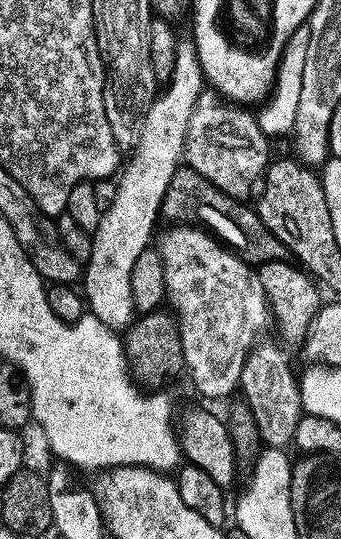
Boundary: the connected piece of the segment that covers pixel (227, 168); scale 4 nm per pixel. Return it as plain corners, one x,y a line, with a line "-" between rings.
202,91
190,120
187,145
188,167
230,194
247,191
249,183
260,181
271,164
270,141
258,124
258,117
237,108
240,107
226,102
216,91

